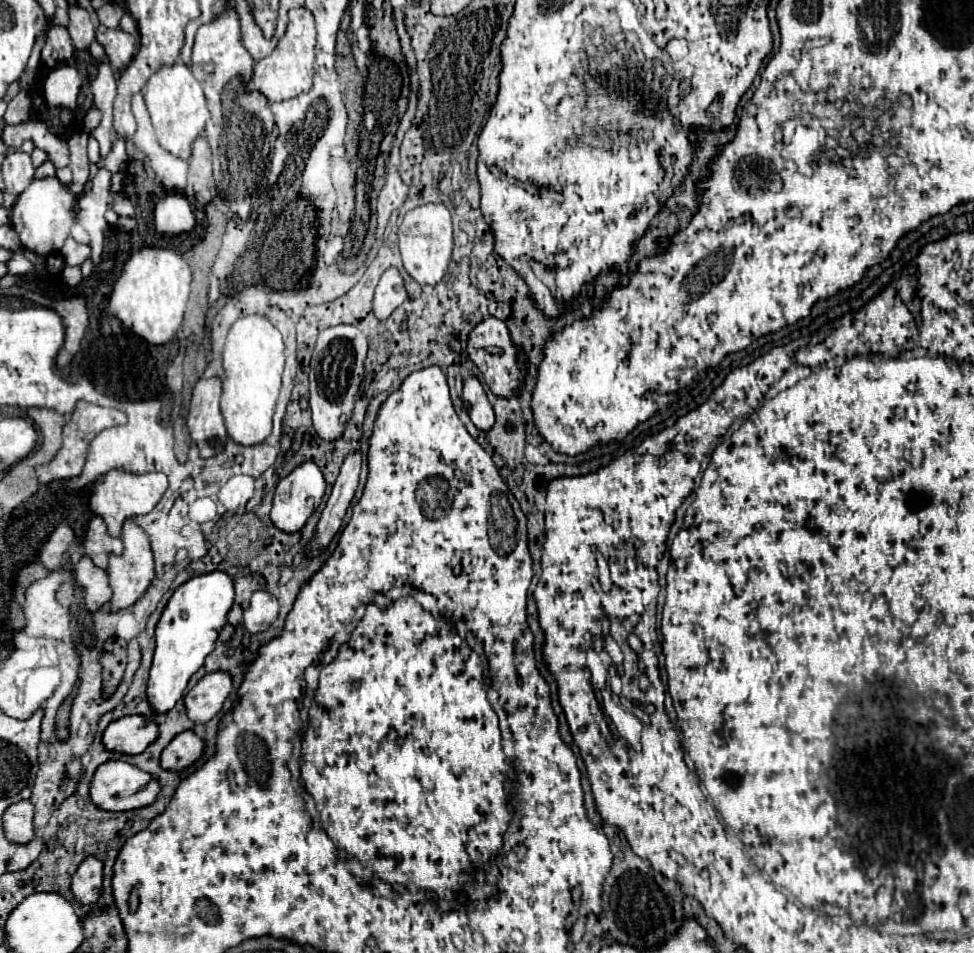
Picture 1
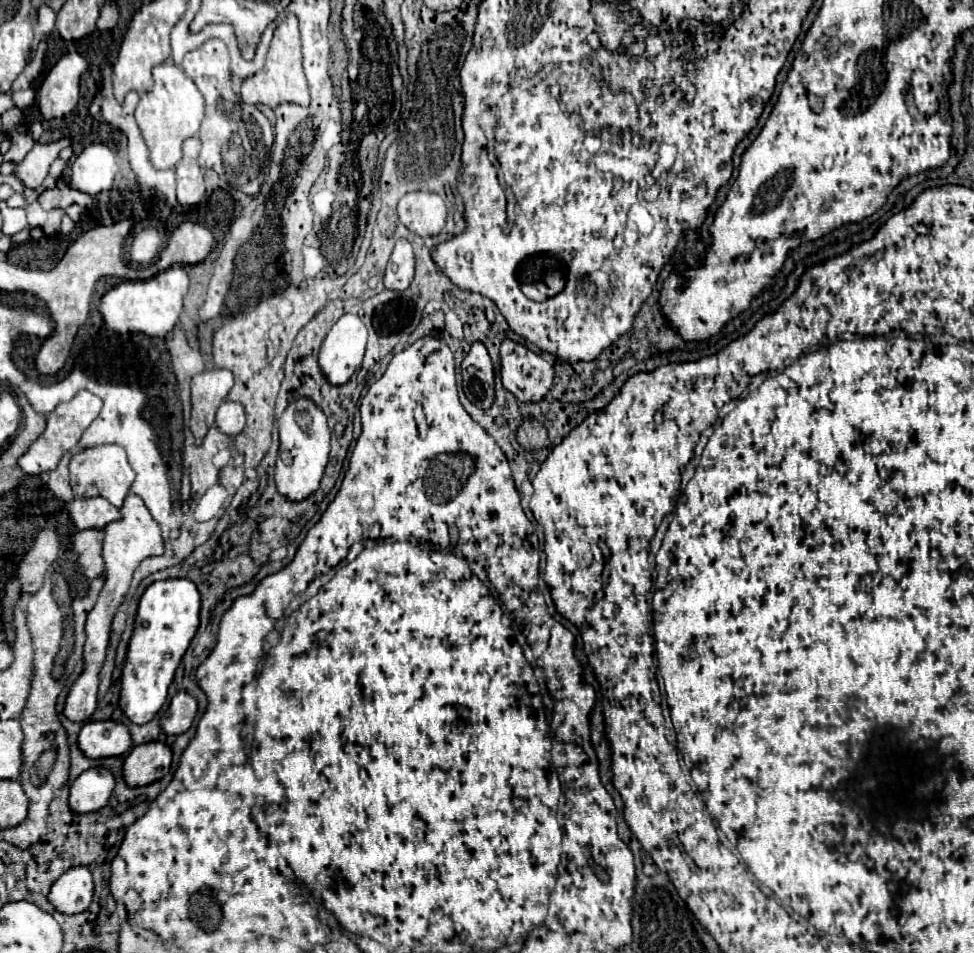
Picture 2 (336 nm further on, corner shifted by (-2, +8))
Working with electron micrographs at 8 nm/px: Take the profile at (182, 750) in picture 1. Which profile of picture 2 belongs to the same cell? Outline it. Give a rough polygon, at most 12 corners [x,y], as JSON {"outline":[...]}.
{"outline":[[150,741],[124,761],[128,785],[148,785],[170,771],[172,749]]}

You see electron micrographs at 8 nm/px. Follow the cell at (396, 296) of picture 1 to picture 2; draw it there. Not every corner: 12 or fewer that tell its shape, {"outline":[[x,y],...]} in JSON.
{"outline":[[400,239],[386,267],[384,287],[404,291],[414,277],[414,253]]}

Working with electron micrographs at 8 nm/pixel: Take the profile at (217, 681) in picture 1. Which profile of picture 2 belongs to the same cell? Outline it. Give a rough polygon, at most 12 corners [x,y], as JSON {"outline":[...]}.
{"outline":[[178,691],[160,727],[180,735],[192,727],[198,701]]}

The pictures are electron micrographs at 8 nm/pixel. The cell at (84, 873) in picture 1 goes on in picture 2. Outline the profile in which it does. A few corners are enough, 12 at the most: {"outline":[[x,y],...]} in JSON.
{"outline":[[88,867],[68,869],[50,889],[50,903],[82,913],[92,903]]}

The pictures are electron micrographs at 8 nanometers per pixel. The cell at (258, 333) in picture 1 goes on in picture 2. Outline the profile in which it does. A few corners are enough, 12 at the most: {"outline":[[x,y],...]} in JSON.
{"outline":[[224,401],[216,413],[222,433],[234,437],[246,425],[242,403]]}

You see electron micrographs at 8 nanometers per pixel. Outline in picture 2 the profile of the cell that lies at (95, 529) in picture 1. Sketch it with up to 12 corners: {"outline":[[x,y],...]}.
{"outline":[[104,497],[76,499],[78,529],[104,529],[120,511]]}

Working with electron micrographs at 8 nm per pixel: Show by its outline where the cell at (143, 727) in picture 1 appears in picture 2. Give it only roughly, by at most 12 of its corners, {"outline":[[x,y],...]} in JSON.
{"outline":[[86,721],[78,745],[92,759],[130,751],[128,727]]}

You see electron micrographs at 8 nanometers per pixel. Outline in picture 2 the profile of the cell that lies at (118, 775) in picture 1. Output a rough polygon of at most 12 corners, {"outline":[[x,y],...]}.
{"outline":[[106,767],[84,771],[70,789],[74,813],[102,809],[114,777]]}

